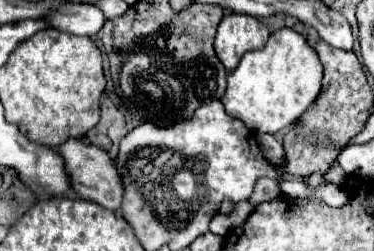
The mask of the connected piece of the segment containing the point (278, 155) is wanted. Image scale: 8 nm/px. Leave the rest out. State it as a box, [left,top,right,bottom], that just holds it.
[259,134,285,166]

